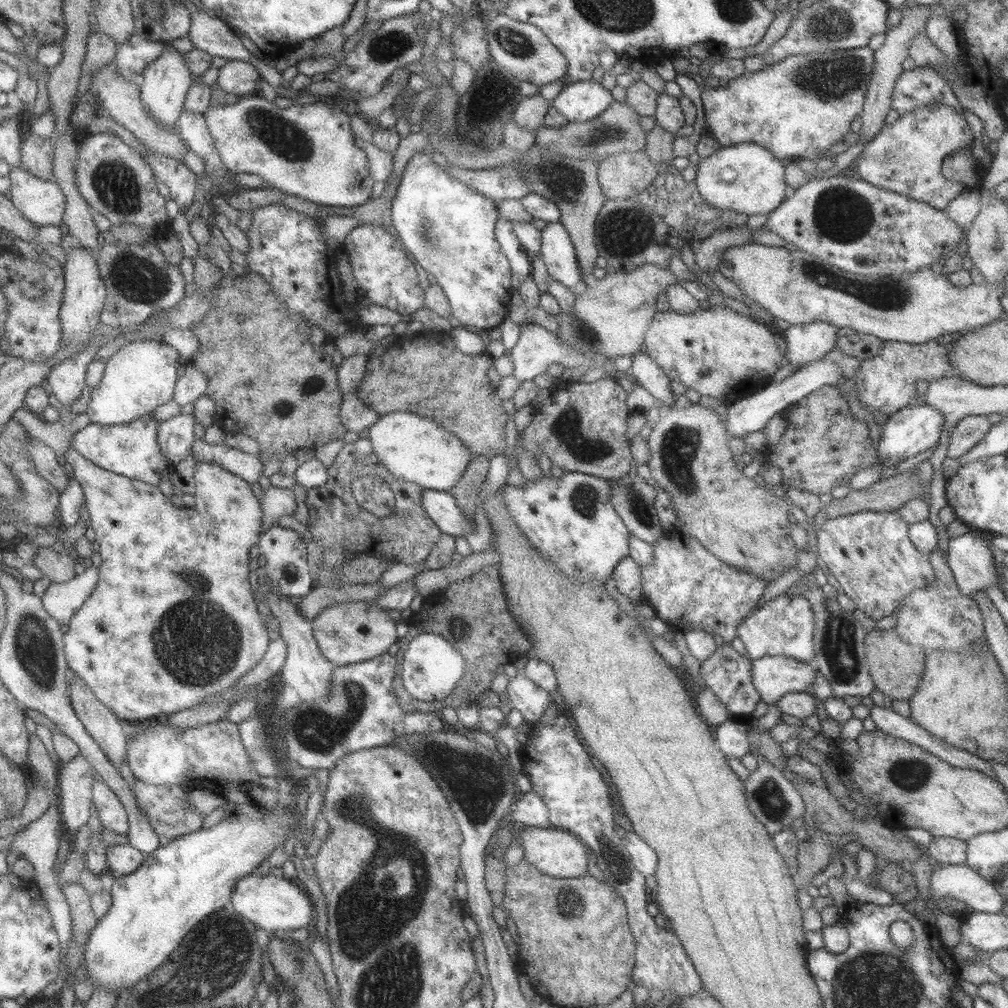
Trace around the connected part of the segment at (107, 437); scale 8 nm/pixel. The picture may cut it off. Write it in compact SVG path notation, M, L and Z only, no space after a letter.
M151 415L139 417L129 423L115 425L87 424L71 438L71 449L95 467L138 480L151 486L159 484L160 476L172 477L172 465L163 457L157 444L157 430L161 422Z

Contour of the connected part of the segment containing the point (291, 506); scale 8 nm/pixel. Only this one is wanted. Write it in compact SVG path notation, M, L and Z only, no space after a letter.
M270 486L261 492L259 506L262 512L262 531L271 528L279 516L293 515L295 512L297 502L295 502L295 494L291 488Z

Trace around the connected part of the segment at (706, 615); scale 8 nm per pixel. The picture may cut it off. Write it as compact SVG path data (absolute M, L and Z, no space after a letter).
M676 526L658 538L653 544L651 564L639 567L645 602L653 608L656 616L664 620L673 630L705 629L718 634L725 643L729 643L735 637L738 624L751 612L769 581L725 565L719 559L715 559L715 556L707 552L701 544L697 544L697 540L693 540L685 532L679 534L679 530L682 528Z

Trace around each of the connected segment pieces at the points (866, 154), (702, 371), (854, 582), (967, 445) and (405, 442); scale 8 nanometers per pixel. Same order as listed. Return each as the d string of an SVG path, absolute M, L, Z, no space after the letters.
M934 104L914 108L899 116L863 145L856 160L856 174L865 182L908 196L943 211L964 190L958 180L947 180L940 172L943 159L959 149L970 149L973 135L965 119L953 108Z
M724 304L710 305L707 309L699 308L685 314L679 314L671 308L665 312L656 310L645 331L642 346L641 350L651 357L669 380L679 380L687 389L722 402L729 400L729 394L738 397L740 380L743 388L747 386L747 379L751 380L755 374L761 374L761 378L767 380L767 376L771 376L784 363L782 352L765 324L739 314Z
M897 510L857 512L828 518L816 531L814 553L840 584L847 598L853 601L855 608L875 621L890 615L898 607L900 600L914 588L926 587L934 581L935 573L929 565L928 556L913 546L908 537L907 522L900 517Z
M987 415L964 416L950 431L946 456L957 459L965 455L991 431L991 426Z
M410 412L380 415L375 424L367 428L367 439L379 463L395 479L412 482L421 489L448 492L460 480L473 457L457 437L435 425L431 419L425 420Z

